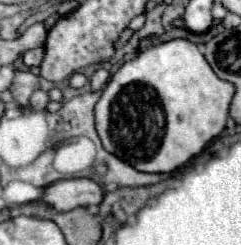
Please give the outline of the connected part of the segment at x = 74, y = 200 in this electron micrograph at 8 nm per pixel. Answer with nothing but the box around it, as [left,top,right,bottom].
[41,178,105,212]

